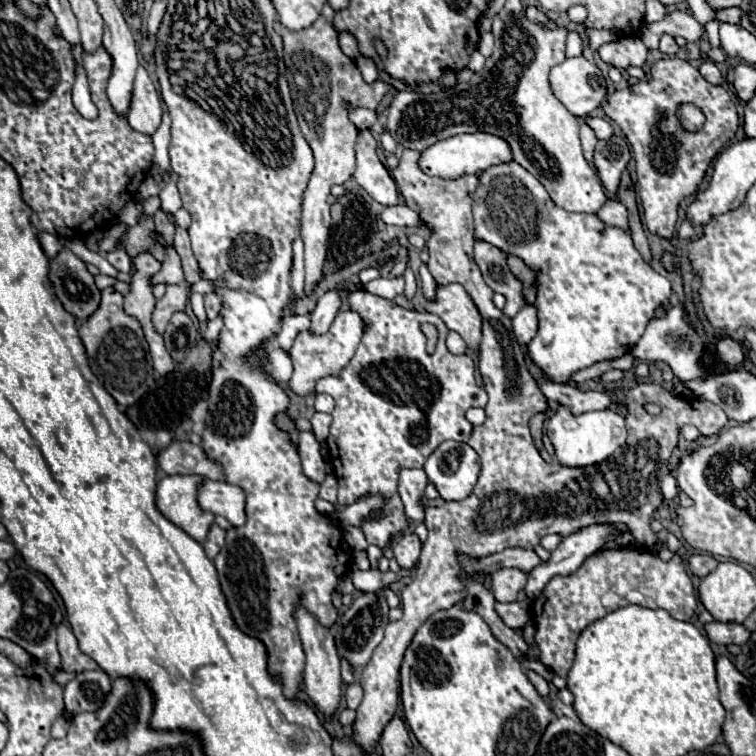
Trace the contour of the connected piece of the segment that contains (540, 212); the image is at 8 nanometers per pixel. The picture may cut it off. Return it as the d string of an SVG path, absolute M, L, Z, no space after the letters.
M515 161L493 165L479 177L479 187L473 195L475 239L521 257L527 267L537 271L539 291L535 307L539 331L527 345L527 351L539 369L557 383L569 383L573 373L591 367L597 361L617 359L629 353L643 335L655 309L661 303L667 303L671 295L671 283L643 261L633 247L631 235L603 223L593 213L569 213L557 207L543 185Z

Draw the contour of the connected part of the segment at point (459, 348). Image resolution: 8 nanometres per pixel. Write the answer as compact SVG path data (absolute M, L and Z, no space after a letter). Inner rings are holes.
M449 331L449 337L447 337L447 349L449 349L451 353L465 353L465 351L467 351L467 345L465 345L465 341L459 337L459 333Z

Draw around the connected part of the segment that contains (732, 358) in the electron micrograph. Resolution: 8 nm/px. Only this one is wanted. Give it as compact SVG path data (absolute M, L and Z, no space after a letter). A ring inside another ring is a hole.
M729 337L719 339L717 353L719 353L719 361L723 361L727 365L741 365L745 361L745 353L743 353L741 343L737 343L737 341L729 339Z

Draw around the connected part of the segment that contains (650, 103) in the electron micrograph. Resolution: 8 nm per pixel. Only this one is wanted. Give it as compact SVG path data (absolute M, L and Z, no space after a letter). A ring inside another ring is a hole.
M679 57L659 59L651 65L649 75L651 79L641 79L639 83L617 91L617 95L607 97L603 109L607 117L621 127L633 147L647 229L659 237L673 237L679 203L697 193L711 161L735 137L739 129L739 115L731 95L721 85L705 81L689 61ZM683 103L691 103L701 109L705 115L703 129L691 133L681 127L677 109Z

